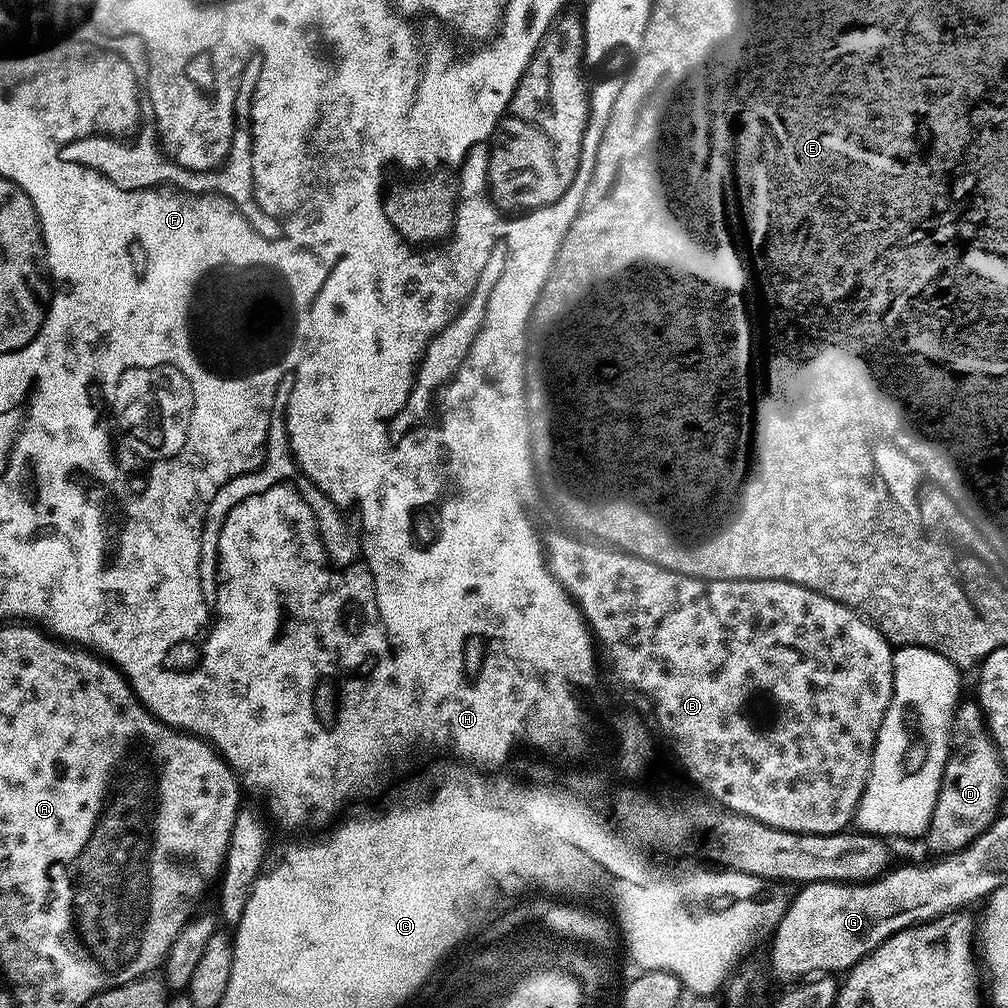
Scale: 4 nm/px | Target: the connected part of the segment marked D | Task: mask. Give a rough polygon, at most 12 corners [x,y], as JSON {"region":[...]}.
{"region":[[975,699],[952,715],[926,833],[960,852],[996,821],[1006,765]]}

